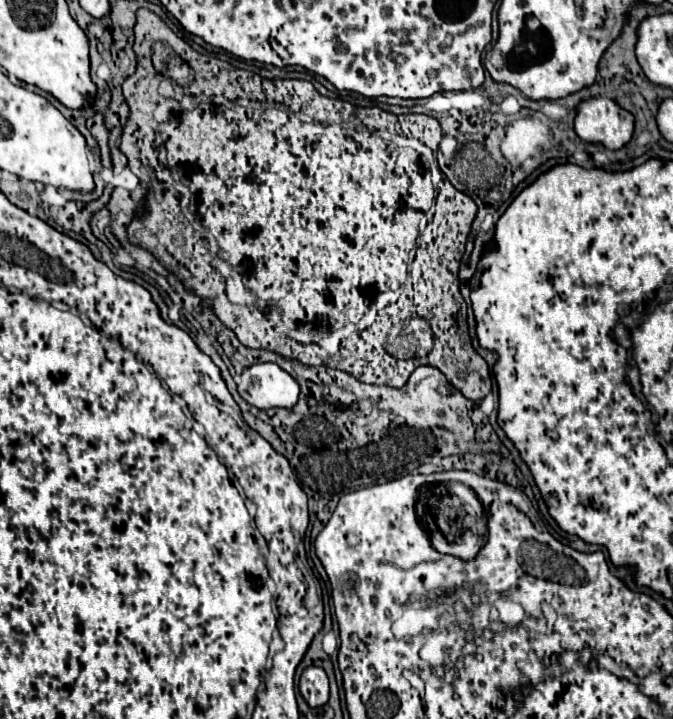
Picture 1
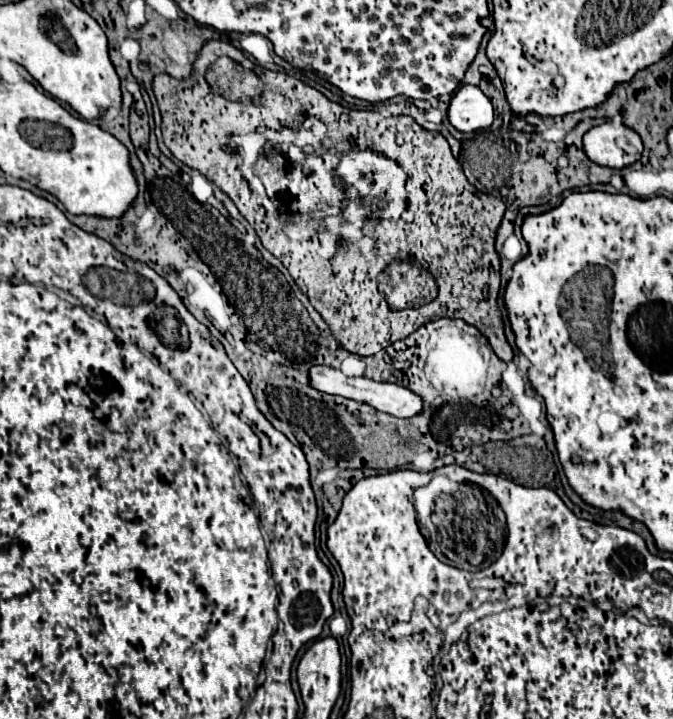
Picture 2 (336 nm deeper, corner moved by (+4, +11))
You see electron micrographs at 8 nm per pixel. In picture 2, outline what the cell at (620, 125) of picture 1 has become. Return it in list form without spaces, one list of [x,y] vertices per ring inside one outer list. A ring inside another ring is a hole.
[[[602,123],[592,127],[584,135],[584,153],[586,157],[602,167],[624,169],[632,163],[640,161],[644,145],[636,131],[620,125],[614,127],[612,123]]]

